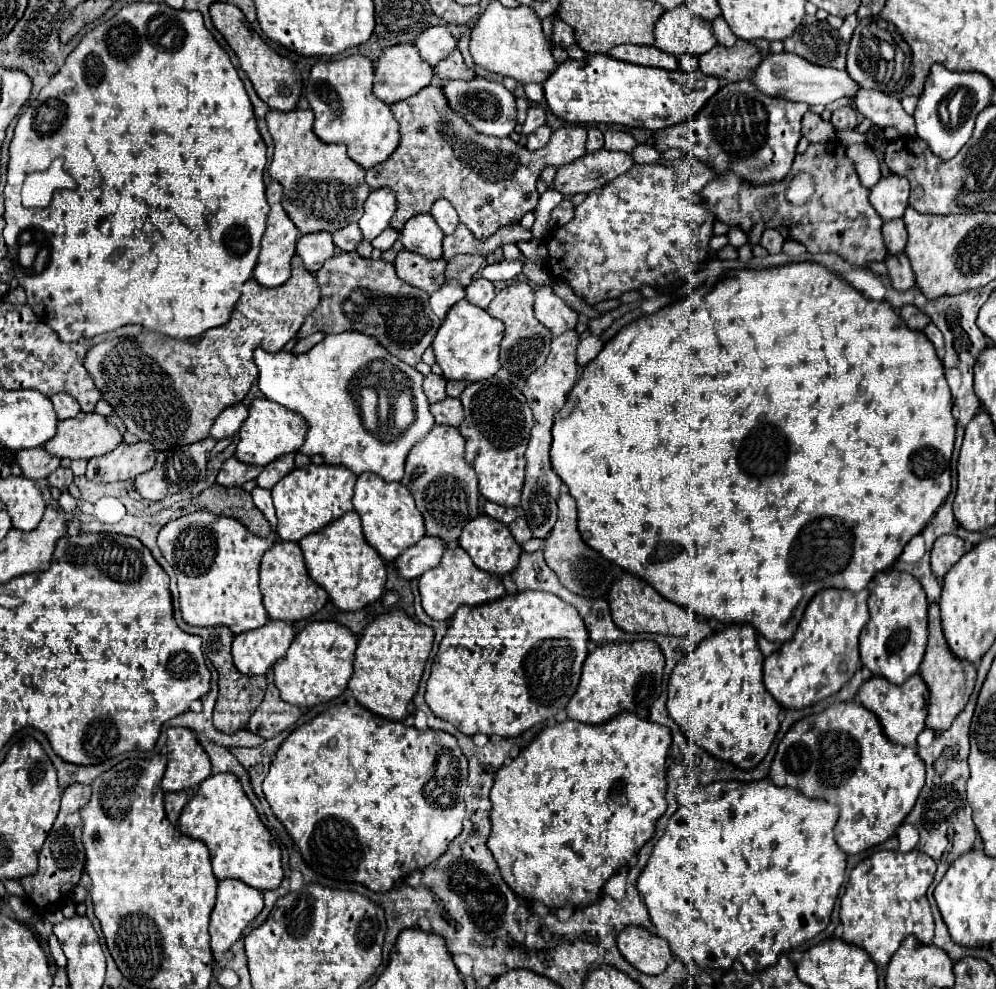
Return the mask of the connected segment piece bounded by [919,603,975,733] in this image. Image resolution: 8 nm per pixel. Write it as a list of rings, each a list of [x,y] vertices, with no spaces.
[[[933,603],[929,607],[929,645],[927,645],[927,653],[925,659],[921,663],[919,675],[923,677],[927,689],[929,689],[929,713],[927,713],[927,721],[925,727],[935,731],[935,733],[943,733],[951,727],[951,723],[955,721],[955,717],[961,713],[961,709],[967,705],[971,693],[973,693],[973,685],[975,685],[975,667],[967,661],[957,659],[943,637],[943,629],[941,629],[941,621],[939,621],[939,605]]]

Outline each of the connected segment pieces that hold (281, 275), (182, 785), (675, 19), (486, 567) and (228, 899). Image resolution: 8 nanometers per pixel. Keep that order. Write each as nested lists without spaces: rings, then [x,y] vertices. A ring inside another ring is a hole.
[[[273,181],[267,187],[267,203],[271,207],[269,217],[267,217],[267,231],[263,235],[261,253],[259,253],[255,271],[253,271],[253,277],[263,287],[279,287],[289,279],[289,261],[295,255],[295,243],[299,239],[299,231],[295,229],[295,225],[289,221],[285,209],[281,207],[281,197],[283,197],[283,187],[277,181]]]
[[[171,727],[167,731],[169,763],[161,783],[165,793],[191,789],[211,775],[211,761],[205,749],[195,739],[193,731]]]
[[[687,5],[665,11],[659,17],[653,35],[655,47],[675,57],[685,53],[699,57],[717,45],[711,21],[695,17]]]
[[[479,515],[465,525],[459,545],[469,553],[475,567],[497,577],[511,573],[521,555],[521,547],[511,537],[507,525],[487,515]]]
[[[237,879],[219,881],[217,903],[213,907],[211,925],[209,925],[213,953],[225,953],[241,937],[241,933],[257,919],[257,915],[261,911],[263,911],[263,893],[261,891],[257,891],[257,889],[245,885],[243,881],[237,881]]]

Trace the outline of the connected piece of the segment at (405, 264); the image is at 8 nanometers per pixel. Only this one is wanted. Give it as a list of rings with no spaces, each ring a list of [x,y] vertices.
[[[403,249],[397,253],[397,259],[393,261],[393,265],[397,269],[397,275],[405,283],[423,289],[429,295],[435,293],[445,283],[445,267],[447,267],[445,259],[433,261]]]

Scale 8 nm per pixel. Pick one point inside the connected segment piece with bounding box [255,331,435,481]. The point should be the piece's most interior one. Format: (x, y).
(318, 380)

